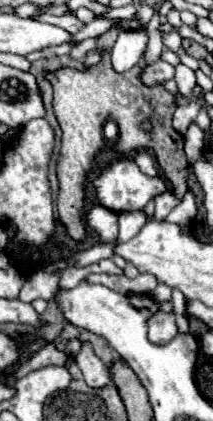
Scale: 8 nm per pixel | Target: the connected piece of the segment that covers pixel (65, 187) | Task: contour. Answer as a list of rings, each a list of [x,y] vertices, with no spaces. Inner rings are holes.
[[[109,54],[93,66],[93,70],[59,70],[49,74],[47,78],[53,84],[55,98],[55,116],[63,130],[61,156],[57,164],[59,176],[59,198],[57,210],[59,218],[67,228],[67,234],[75,242],[85,242],[87,224],[85,224],[85,184],[87,176],[95,164],[97,154],[107,148],[103,138],[103,124],[113,120],[119,126],[119,138],[115,142],[115,152],[129,156],[135,150],[153,150],[159,168],[171,184],[171,194],[175,198],[183,198],[187,192],[187,176],[191,174],[191,166],[187,162],[183,150],[183,136],[171,126],[171,116],[177,108],[177,98],[163,86],[145,86],[139,80],[141,66],[133,66],[129,74],[117,74],[111,68]]]

